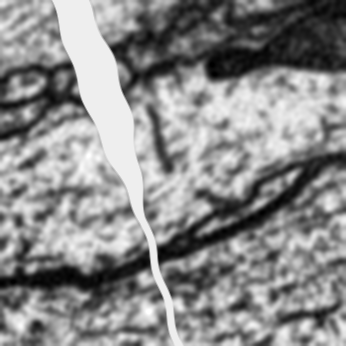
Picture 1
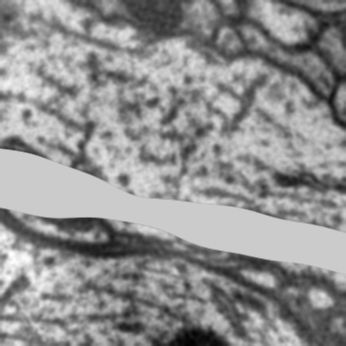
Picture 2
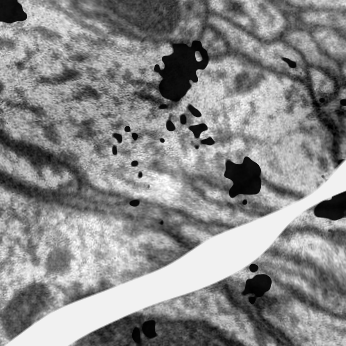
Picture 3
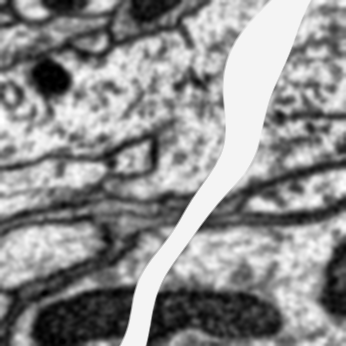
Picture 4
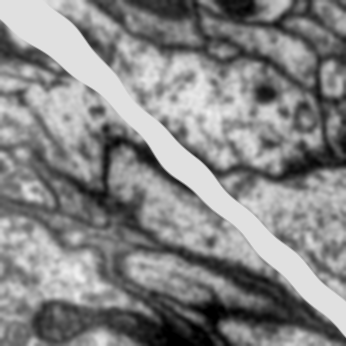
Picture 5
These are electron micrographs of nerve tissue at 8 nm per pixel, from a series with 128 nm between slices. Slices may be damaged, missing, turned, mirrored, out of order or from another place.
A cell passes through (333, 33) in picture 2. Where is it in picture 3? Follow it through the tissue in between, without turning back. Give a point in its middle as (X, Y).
(299, 39)

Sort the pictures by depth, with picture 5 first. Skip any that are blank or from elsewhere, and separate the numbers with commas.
5, 4, 3, 2, 1

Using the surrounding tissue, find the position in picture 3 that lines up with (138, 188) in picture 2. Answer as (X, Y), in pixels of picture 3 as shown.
(119, 174)

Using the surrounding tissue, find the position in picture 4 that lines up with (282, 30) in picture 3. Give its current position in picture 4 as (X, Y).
(1, 19)

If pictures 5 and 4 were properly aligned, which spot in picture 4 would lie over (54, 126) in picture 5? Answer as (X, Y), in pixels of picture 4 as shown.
(272, 130)

